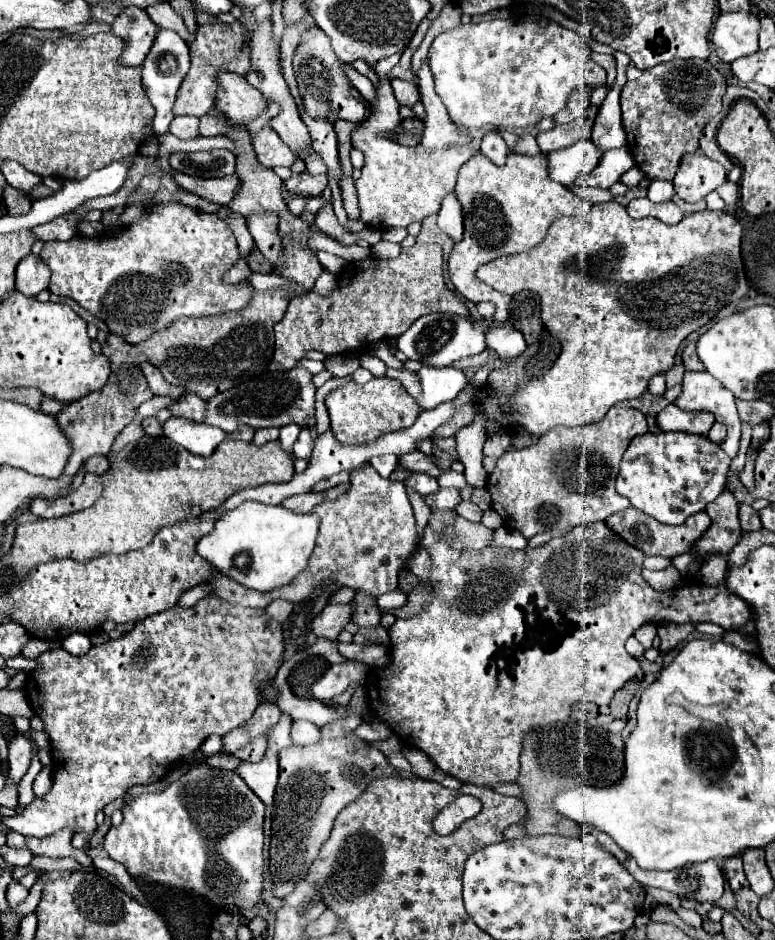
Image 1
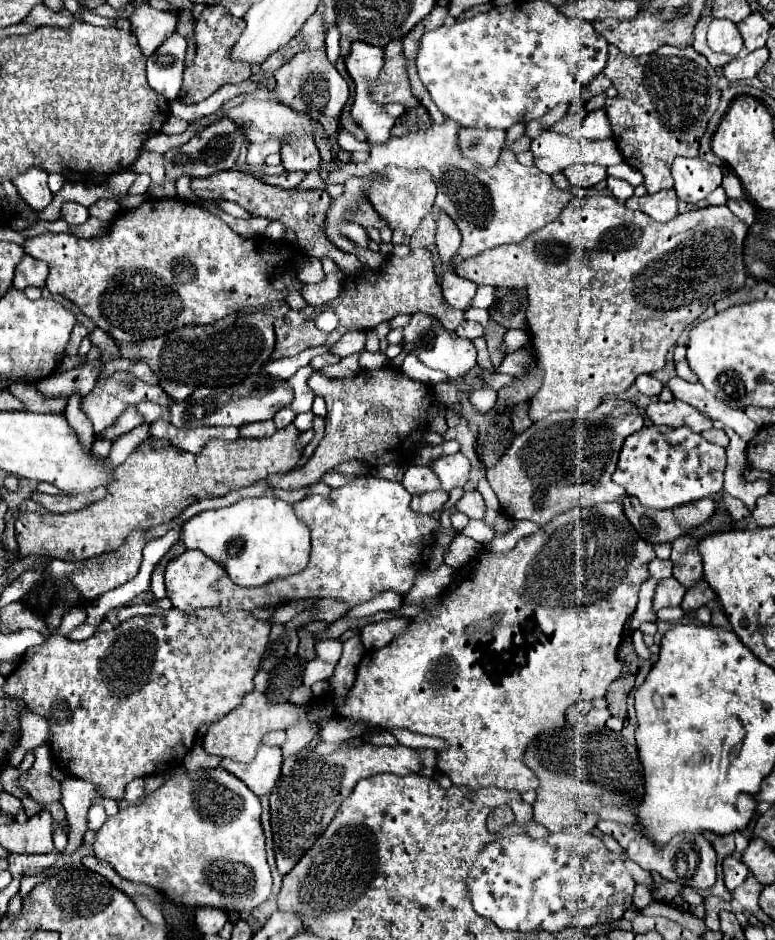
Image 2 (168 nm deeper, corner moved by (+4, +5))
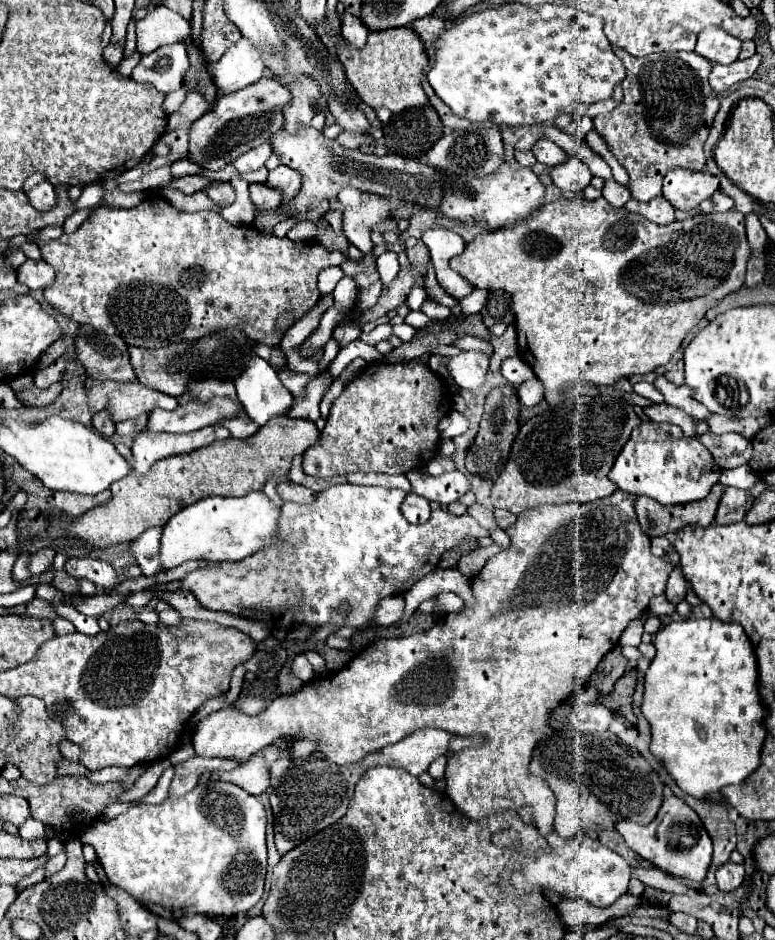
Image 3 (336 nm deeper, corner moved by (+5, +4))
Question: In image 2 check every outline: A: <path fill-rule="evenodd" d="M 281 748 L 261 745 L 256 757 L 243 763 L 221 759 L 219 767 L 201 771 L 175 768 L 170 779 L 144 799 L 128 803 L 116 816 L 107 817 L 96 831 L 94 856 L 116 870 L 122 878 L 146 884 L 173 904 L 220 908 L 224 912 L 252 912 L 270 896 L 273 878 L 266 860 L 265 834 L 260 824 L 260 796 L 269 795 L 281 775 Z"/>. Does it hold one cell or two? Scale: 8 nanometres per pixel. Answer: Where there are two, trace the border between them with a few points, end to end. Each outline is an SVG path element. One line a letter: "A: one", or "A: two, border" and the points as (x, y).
A: two, border (218, 767), (238, 777), (259, 796)

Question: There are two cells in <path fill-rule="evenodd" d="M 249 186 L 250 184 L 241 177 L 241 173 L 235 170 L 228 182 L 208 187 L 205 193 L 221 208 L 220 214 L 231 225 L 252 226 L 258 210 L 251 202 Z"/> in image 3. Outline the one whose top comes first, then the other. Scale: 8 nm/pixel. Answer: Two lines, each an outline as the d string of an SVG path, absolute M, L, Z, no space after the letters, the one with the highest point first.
M236 170L233 175L231 175L228 182L231 183L233 190L235 190L236 198L232 205L221 208L220 214L226 221L230 222L231 225L252 226L258 210L250 199L250 184L247 183L247 181L241 177L241 173L238 173Z
M220 182L220 184L208 187L205 193L209 195L209 199L212 199L213 203L218 205L219 208L229 207L236 198L235 190L233 190L229 182Z

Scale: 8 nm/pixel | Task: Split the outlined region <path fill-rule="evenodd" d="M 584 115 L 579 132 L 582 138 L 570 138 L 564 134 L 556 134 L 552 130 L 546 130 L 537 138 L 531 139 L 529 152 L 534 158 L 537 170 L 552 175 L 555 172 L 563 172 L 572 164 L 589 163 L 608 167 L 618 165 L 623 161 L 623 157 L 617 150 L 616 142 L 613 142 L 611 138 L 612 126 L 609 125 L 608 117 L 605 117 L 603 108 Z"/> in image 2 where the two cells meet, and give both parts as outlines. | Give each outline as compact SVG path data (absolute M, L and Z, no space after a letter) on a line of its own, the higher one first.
M603 108L584 115L579 132L582 138L594 141L610 139L612 126L609 125L608 117L605 117Z
M552 130L543 131L537 138L531 139L529 152L534 158L534 165L537 166L537 170L548 175L563 172L572 164L589 163L608 167L618 165L623 161L623 157L617 150L616 142L613 142L611 137L602 141L585 140L584 138L570 138L564 134L556 134Z

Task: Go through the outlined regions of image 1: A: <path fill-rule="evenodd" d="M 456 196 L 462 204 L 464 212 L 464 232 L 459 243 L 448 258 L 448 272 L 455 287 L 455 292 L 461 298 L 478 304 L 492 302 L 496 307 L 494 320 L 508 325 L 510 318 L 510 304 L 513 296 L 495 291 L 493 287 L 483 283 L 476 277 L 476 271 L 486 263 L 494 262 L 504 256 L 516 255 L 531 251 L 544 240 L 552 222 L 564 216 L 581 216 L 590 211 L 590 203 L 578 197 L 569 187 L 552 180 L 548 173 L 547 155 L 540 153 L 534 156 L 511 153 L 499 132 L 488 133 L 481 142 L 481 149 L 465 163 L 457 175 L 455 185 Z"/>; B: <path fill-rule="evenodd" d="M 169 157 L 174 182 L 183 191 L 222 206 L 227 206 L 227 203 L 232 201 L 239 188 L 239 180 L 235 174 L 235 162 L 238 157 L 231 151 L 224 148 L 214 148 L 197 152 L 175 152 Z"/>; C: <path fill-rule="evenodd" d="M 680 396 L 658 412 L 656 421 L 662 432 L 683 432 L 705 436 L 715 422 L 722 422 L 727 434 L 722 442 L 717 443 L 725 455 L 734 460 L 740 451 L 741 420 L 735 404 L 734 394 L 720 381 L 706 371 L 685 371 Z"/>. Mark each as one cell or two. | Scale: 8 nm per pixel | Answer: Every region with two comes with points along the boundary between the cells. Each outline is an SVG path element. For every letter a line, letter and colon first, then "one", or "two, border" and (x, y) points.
A: two, border (479, 149), (485, 157), (499, 165), (505, 163), (505, 158), (509, 151)
B: two, border (173, 170), (202, 177), (219, 177), (234, 174)
C: two, border (674, 402), (686, 410), (707, 410), (715, 421)

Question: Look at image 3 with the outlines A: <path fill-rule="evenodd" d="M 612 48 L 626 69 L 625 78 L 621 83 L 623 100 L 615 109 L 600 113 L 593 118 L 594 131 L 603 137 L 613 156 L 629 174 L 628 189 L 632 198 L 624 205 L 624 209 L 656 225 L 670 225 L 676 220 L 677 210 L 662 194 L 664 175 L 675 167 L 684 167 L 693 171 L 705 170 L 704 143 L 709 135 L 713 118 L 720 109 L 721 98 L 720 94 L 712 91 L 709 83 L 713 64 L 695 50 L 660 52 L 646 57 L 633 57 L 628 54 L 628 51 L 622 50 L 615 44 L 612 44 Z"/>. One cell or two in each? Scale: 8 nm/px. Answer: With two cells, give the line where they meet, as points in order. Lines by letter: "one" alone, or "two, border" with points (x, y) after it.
A: two, border (661, 194), (646, 201), (632, 198)

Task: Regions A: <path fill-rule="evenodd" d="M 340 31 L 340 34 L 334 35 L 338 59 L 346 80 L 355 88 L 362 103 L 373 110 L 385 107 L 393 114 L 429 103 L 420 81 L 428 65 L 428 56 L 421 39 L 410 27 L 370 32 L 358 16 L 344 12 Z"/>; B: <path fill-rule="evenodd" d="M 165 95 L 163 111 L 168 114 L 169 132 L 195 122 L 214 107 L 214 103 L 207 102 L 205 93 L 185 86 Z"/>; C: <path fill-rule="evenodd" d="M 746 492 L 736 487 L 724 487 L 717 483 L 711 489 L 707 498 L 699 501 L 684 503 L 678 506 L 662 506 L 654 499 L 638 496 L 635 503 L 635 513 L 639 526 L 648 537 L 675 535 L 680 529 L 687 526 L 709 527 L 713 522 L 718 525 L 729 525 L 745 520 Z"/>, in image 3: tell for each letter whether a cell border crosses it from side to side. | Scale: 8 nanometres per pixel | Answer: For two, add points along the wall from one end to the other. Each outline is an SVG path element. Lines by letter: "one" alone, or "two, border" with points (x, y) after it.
A: two, border (369, 31), (366, 43), (359, 49), (349, 47), (339, 35)
B: two, border (189, 88), (179, 108), (168, 115)
C: two, border (726, 487), (717, 503), (714, 516), (715, 521)

